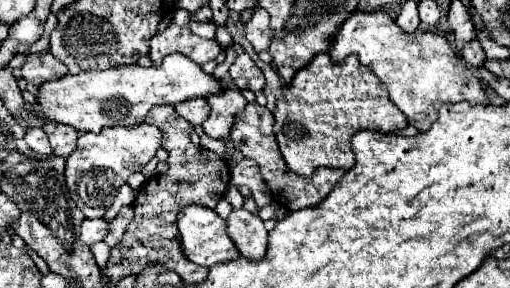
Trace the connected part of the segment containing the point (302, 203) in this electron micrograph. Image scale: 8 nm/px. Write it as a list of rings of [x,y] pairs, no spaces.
[[[256,102],[254,104],[246,104],[246,108],[240,112],[240,116],[236,118],[236,122],[232,126],[230,140],[232,140],[234,148],[240,150],[246,158],[252,158],[252,160],[258,162],[262,178],[264,178],[274,202],[278,206],[290,210],[290,212],[320,204],[344,176],[342,170],[334,170],[334,168],[320,168],[318,174],[314,174],[312,178],[302,178],[302,176],[294,174],[286,166],[286,162],[282,160],[282,154],[278,150],[276,136],[274,136],[274,116],[264,106],[256,104]]]

